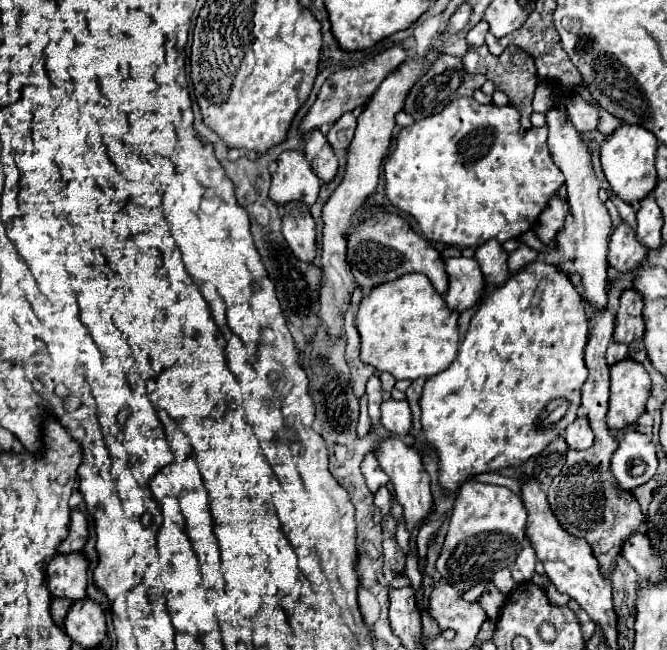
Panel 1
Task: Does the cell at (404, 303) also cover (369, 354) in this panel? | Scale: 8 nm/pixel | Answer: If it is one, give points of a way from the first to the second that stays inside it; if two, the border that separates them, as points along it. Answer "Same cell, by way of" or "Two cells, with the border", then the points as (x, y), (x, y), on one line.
Same cell, by way of (393, 332)

